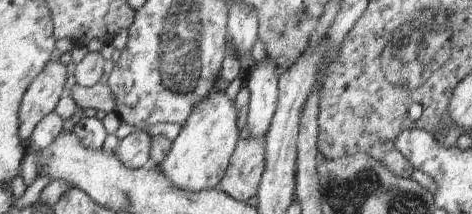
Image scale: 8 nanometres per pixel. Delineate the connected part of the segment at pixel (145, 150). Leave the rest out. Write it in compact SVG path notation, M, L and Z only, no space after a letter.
M141 129L120 141L113 151L116 158L125 168L134 170L150 165L150 136Z

